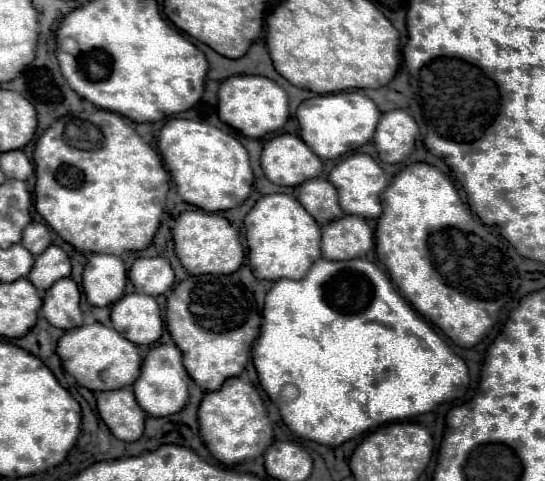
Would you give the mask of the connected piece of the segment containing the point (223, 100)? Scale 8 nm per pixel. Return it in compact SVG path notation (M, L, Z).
M234 75L220 83L218 89L218 117L240 131L246 137L260 139L284 127L288 119L288 97L286 91L268 77L260 75Z

